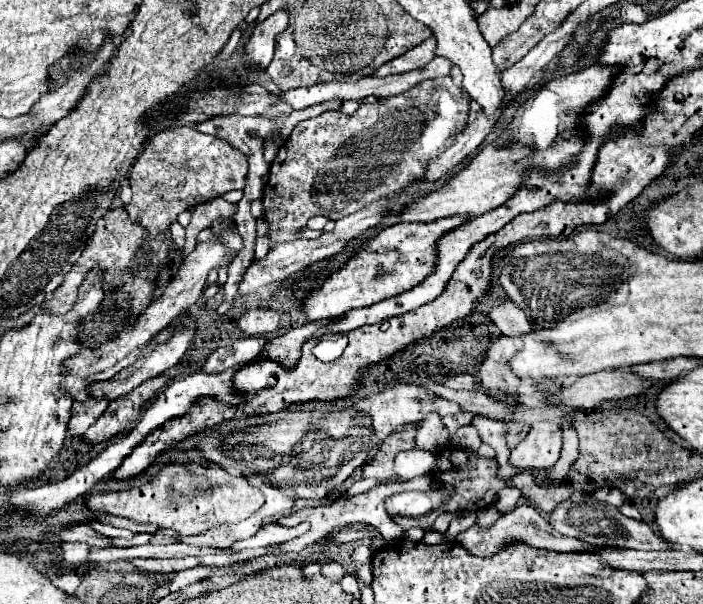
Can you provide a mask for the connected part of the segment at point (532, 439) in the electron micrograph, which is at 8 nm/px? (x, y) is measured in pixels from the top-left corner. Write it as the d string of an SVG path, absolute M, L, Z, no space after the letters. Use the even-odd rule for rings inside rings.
M535 422L509 462L521 470L551 468L561 456L561 446L561 428L555 422Z

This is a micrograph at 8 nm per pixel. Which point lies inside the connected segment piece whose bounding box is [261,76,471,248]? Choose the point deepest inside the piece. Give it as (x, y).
(333, 164)

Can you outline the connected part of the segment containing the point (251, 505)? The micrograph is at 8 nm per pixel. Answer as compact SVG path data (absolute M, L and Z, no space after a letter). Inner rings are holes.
M169 464L159 470L157 476L153 476L153 486L137 486L123 492L107 492L107 494L91 494L87 500L87 508L101 510L113 516L131 518L137 522L149 522L163 528L173 528L179 534L201 534L213 526L223 524L237 524L247 520L251 514L255 514L263 506L265 498L259 488L251 486L243 476L231 476L227 470L219 466L199 466L199 464Z

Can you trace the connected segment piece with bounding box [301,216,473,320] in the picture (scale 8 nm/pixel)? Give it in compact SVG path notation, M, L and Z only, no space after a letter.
M451 216L439 218L427 224L421 222L401 222L391 228L381 230L375 238L367 240L357 256L353 256L341 270L333 272L323 280L319 288L313 288L303 300L301 312L307 320L343 316L353 308L373 306L381 300L409 292L413 286L421 284L427 276L435 272L437 266L437 240L447 232L463 226L473 216Z

